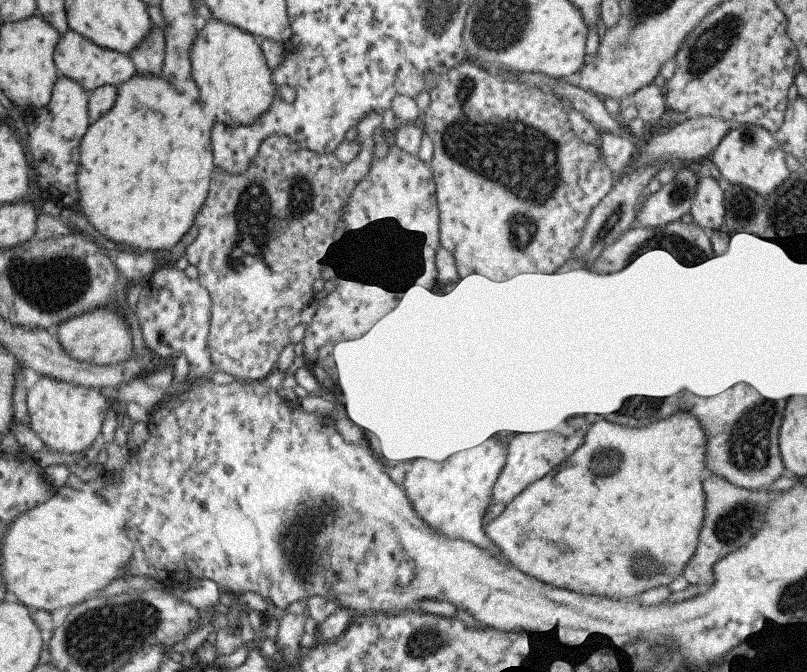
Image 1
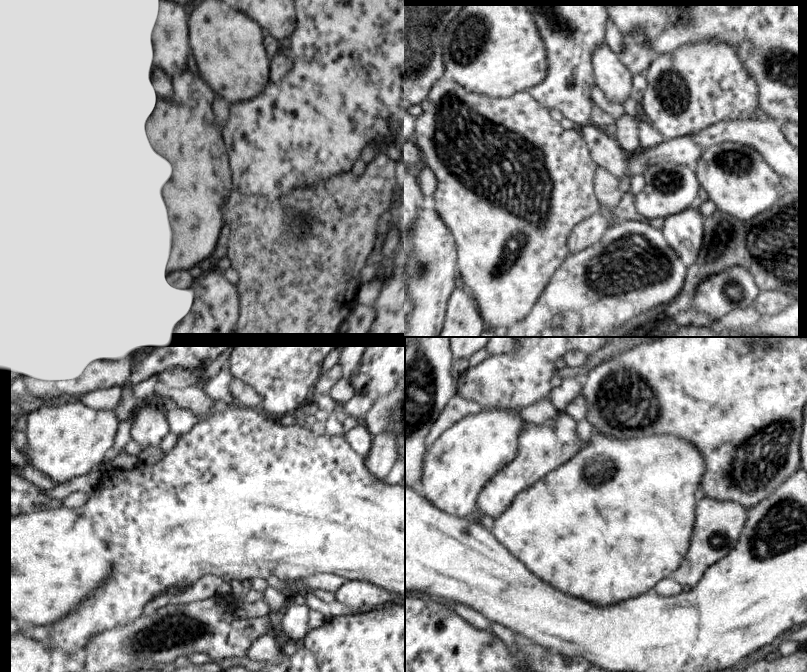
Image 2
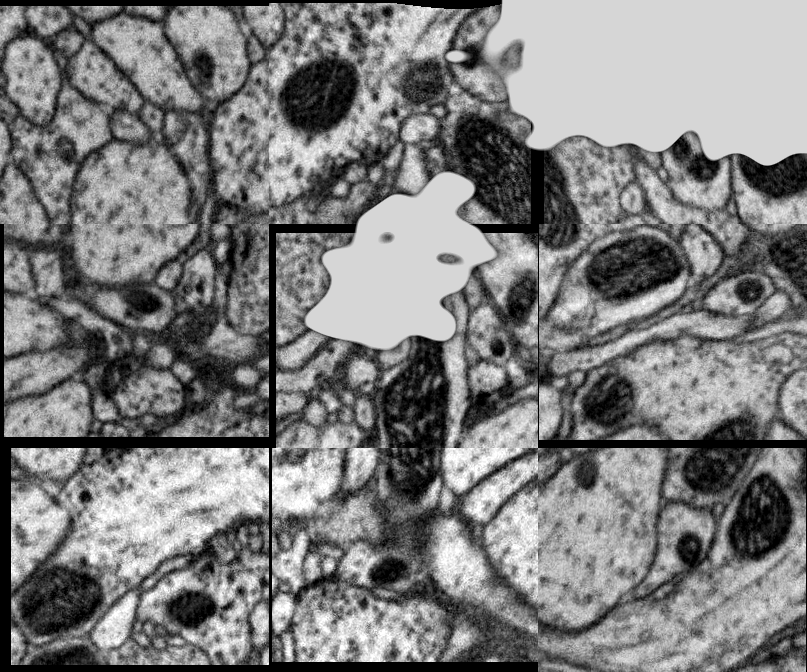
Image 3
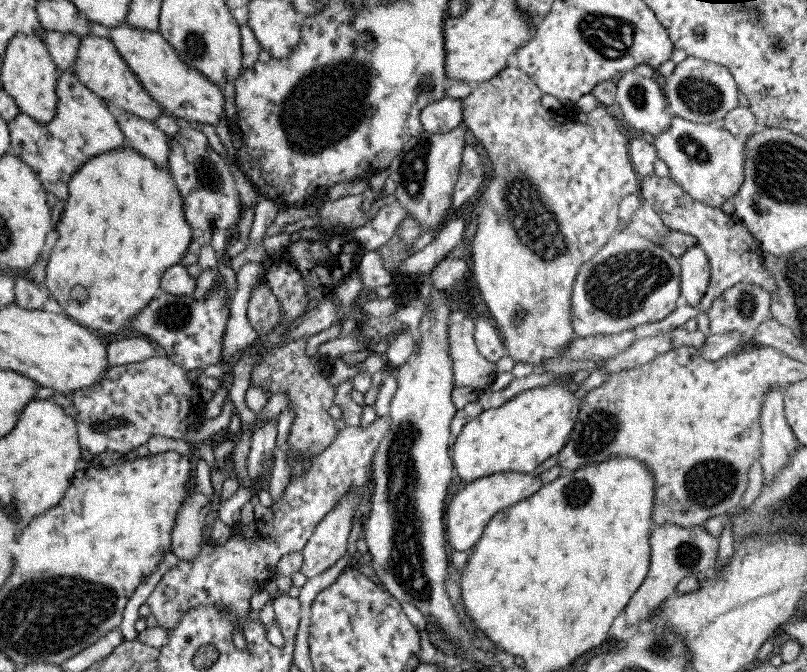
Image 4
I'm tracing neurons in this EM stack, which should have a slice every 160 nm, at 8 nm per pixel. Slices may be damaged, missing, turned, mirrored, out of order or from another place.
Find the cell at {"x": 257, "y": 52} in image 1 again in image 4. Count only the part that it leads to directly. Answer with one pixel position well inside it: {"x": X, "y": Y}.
{"x": 195, "y": 20}

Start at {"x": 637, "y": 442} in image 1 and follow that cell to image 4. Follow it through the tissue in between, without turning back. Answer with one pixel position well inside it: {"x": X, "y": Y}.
{"x": 547, "y": 577}

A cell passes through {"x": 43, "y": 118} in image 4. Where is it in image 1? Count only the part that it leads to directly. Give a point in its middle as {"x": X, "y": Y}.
{"x": 25, "y": 69}

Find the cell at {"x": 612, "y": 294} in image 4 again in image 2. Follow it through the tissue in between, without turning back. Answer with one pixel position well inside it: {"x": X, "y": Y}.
{"x": 633, "y": 267}

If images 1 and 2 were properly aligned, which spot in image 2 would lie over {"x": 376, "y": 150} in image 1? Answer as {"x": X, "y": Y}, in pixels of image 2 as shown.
{"x": 387, "y": 149}

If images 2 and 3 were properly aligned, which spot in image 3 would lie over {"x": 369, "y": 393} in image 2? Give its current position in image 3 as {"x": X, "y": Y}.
{"x": 367, "y": 384}

